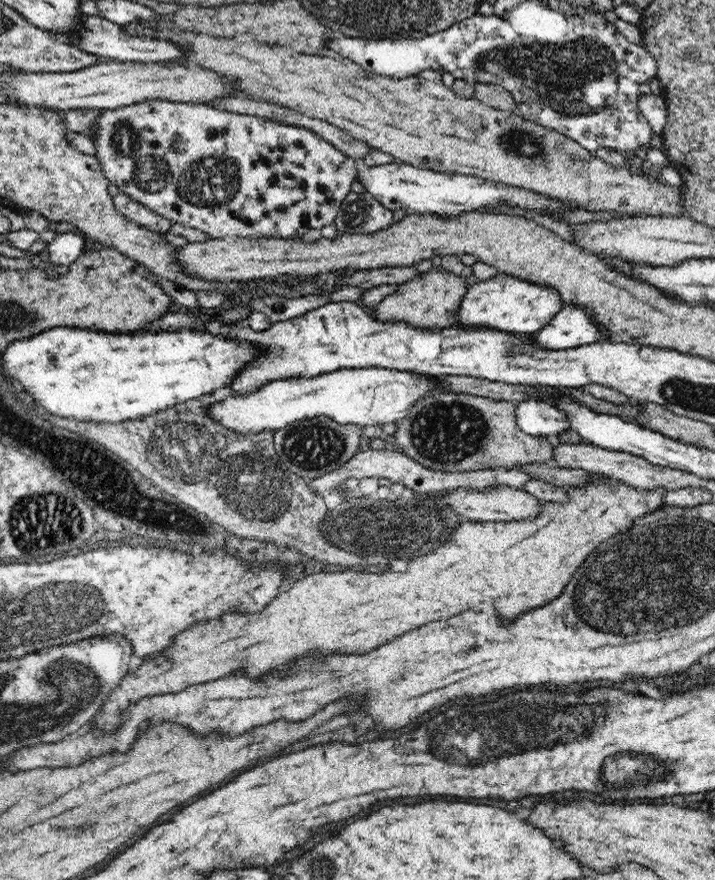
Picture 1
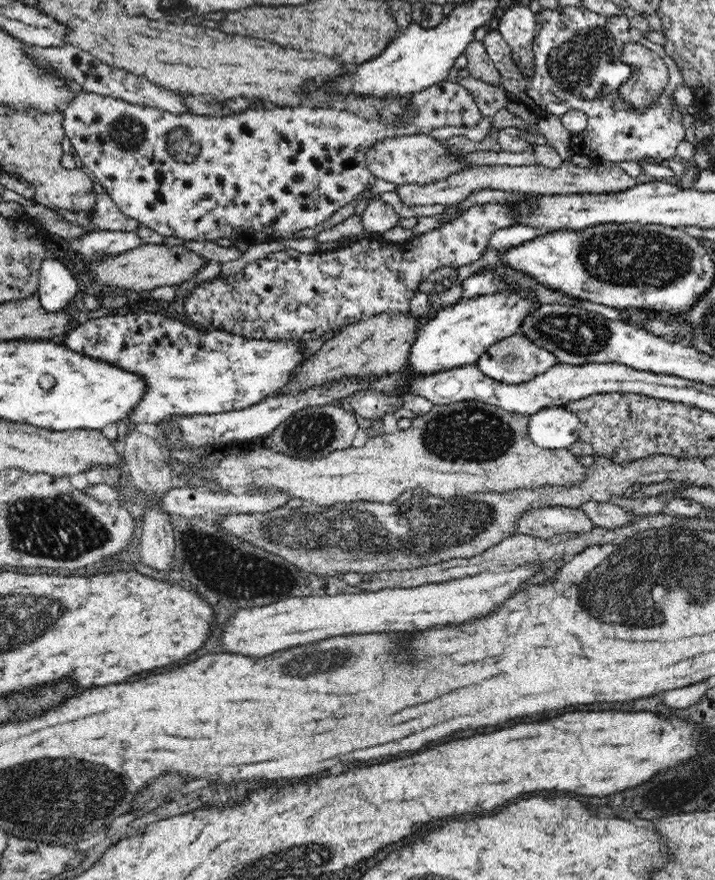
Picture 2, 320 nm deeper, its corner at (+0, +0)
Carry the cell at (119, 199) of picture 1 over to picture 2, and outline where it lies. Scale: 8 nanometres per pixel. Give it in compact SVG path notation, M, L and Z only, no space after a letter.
M95 193L96 204L92 210L84 210L86 218L99 231L137 231L139 223L129 216L126 216L112 197L104 193Z

